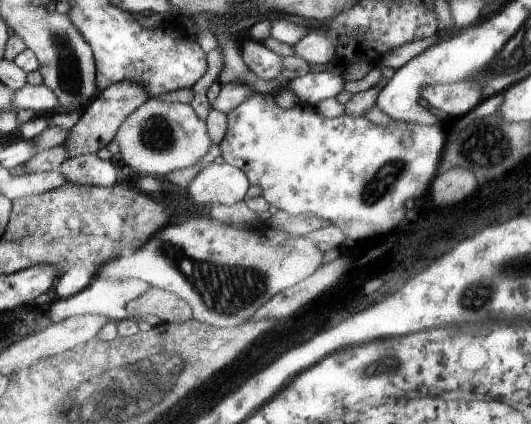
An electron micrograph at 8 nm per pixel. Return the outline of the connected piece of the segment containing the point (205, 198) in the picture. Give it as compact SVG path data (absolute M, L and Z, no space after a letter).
M223 161L220 164L208 163L208 166L197 172L187 182L185 189L190 194L190 198L199 206L204 206L204 204L231 205L245 198L249 185L248 179L242 170Z

